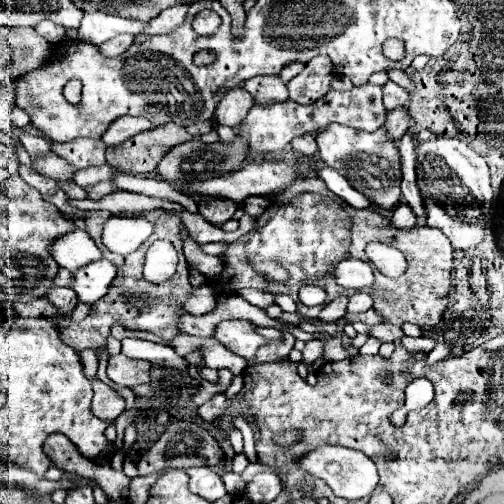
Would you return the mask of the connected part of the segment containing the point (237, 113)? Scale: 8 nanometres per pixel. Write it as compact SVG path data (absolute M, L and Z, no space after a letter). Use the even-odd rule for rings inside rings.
M232 88L232 90L224 92L222 100L218 102L218 106L214 110L214 118L218 124L234 128L236 124L240 124L240 120L244 120L252 102L254 102L254 98L250 92L246 92L244 88Z

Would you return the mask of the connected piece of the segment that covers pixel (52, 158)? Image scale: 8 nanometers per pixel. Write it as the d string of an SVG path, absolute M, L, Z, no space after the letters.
M50 154L50 156L44 156L44 158L38 158L34 160L36 162L36 170L46 176L46 178L52 178L56 182L72 182L74 180L74 174L78 172L70 162L66 162L64 158L56 156L56 154Z

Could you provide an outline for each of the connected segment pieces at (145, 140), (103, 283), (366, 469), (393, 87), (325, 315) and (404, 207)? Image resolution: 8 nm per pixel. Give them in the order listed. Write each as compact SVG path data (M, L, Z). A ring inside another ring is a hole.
M170 122L164 126L158 126L152 132L136 134L134 138L130 138L118 146L108 146L106 162L128 174L154 172L156 160L160 160L160 156L164 152L168 152L168 148L194 140L194 138L198 138L198 136L192 136L186 132L184 126Z
M98 260L82 266L78 272L74 272L74 292L78 294L78 300L84 304L98 302L110 288L112 280L116 276L116 266L108 260Z
M318 446L316 450L300 456L296 460L296 466L300 470L304 470L306 474L324 480L336 496L342 496L348 500L370 496L378 484L378 472L376 472L374 462L368 456L364 456L362 452L342 448L342 446Z
M388 80L384 84L384 106L386 106L386 110L406 106L408 100L410 100L410 94L404 88L400 88L398 84L394 84L392 80Z
M346 296L334 298L334 300L320 312L320 320L324 320L324 322L336 322L336 320L344 318L344 314L346 314L346 304L348 304L348 298L346 298Z
M402 202L402 204L394 210L394 214L392 214L392 224L408 230L408 228L414 228L414 226L418 224L418 218L416 218L416 214L412 212L412 208L410 208L406 202Z

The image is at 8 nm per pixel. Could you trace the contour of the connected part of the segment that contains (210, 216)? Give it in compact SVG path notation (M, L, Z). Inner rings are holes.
M198 198L198 212L214 226L220 226L222 222L230 220L236 212L238 204L226 198Z

